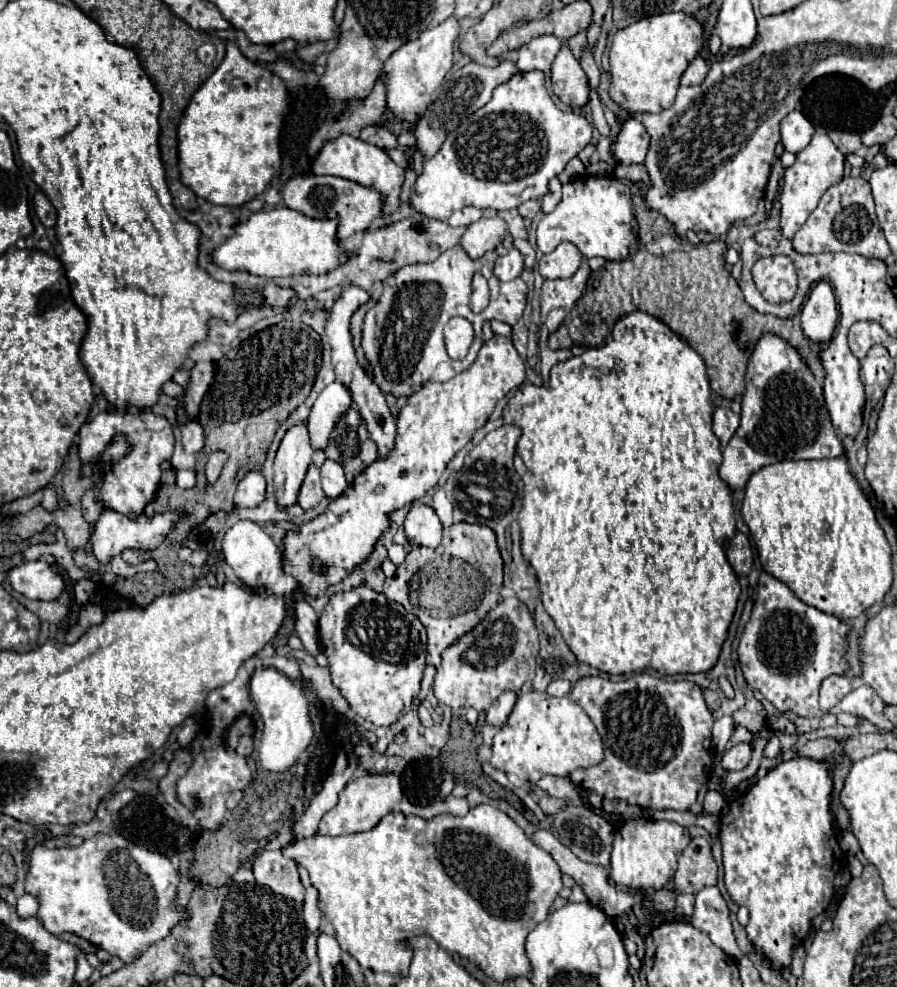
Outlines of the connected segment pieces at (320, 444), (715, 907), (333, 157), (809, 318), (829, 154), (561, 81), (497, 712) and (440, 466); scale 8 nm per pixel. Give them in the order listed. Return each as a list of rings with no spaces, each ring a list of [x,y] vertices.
[[[329,383],[317,401],[311,407],[307,417],[307,431],[313,449],[325,449],[329,443],[329,433],[333,431],[335,423],[351,409],[351,391],[347,391],[345,383]]]
[[[703,887],[697,893],[695,901],[695,913],[691,915],[691,925],[697,927],[699,931],[707,933],[709,939],[721,947],[727,955],[741,959],[743,953],[739,951],[735,937],[733,937],[733,927],[729,919],[729,907],[725,899],[721,897],[717,887]]]
[[[341,135],[337,139],[329,141],[319,151],[319,155],[315,157],[315,161],[311,165],[311,171],[315,175],[335,175],[335,177],[343,177],[343,179],[355,181],[359,185],[365,185],[365,187],[371,187],[371,189],[383,193],[387,197],[385,199],[385,207],[383,207],[383,215],[391,215],[399,207],[399,193],[401,193],[401,185],[403,185],[405,171],[399,165],[395,165],[383,153],[383,149],[379,149],[375,145],[369,145],[369,143],[365,143],[365,141],[357,139],[357,137]]]
[[[827,281],[817,283],[801,307],[801,331],[811,343],[827,343],[839,319],[837,301]]]
[[[815,133],[811,143],[797,153],[797,161],[785,171],[783,185],[781,185],[781,233],[787,239],[793,239],[795,231],[805,223],[805,219],[811,215],[811,211],[817,207],[821,195],[839,179],[843,179],[843,167],[845,167],[845,155],[835,147],[835,143],[825,133]]]
[[[567,43],[559,49],[551,65],[551,89],[571,107],[585,107],[589,101],[589,81],[577,57],[573,57]]]
[[[503,691],[503,695],[499,695],[499,699],[495,699],[495,703],[491,703],[491,707],[487,709],[487,723],[501,727],[507,721],[515,701],[517,701],[515,691]]]
[[[495,335],[493,339],[485,341],[477,361],[467,371],[455,375],[445,383],[427,383],[421,391],[413,393],[397,417],[397,441],[389,457],[383,461],[375,461],[361,475],[357,475],[353,485],[341,497],[333,499],[325,509],[325,513],[321,513],[317,519],[303,523],[297,533],[295,531],[287,533],[283,541],[285,571],[289,571],[301,583],[301,589],[313,597],[321,595],[329,585],[339,583],[373,551],[377,537],[389,527],[389,513],[403,507],[405,503],[419,499],[433,485],[437,485],[447,463],[455,457],[457,451],[461,451],[471,441],[473,431],[485,425],[497,401],[503,399],[513,387],[519,387],[523,381],[525,381],[525,363],[523,359],[517,359],[511,339]]]

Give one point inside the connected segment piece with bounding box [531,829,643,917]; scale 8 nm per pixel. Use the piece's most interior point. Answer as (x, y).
(592, 879)

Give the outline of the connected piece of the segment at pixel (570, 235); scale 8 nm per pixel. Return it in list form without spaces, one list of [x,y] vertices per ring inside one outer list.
[[[583,177],[579,181],[571,181],[563,185],[563,199],[553,213],[543,215],[537,225],[537,247],[543,253],[551,253],[559,243],[571,241],[579,247],[585,257],[603,257],[611,261],[621,261],[629,255],[629,247],[635,241],[635,215],[631,203],[631,189],[619,183],[615,177]]]

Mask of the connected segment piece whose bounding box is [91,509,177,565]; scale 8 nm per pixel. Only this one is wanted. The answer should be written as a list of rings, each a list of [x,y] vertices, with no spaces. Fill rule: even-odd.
[[[105,509],[99,515],[99,519],[95,523],[95,529],[93,529],[93,537],[91,537],[93,555],[99,563],[105,565],[115,555],[121,555],[125,549],[155,549],[155,547],[161,545],[161,541],[165,539],[165,535],[169,533],[169,529],[173,527],[175,521],[177,521],[175,513],[161,513],[161,515],[155,515],[153,519],[149,519],[145,515],[139,515],[135,521],[131,521],[129,517],[125,517],[121,513]]]

